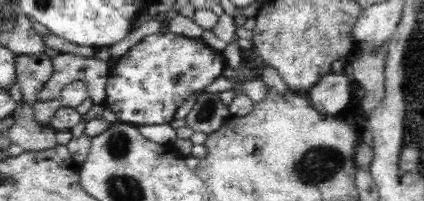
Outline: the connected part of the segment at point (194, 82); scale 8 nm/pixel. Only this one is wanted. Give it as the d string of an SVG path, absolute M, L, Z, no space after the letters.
M154 33L146 35L139 43L114 59L108 81L106 99L103 106L113 111L122 124L162 125L174 118L176 109L190 95L197 97L223 75L226 69L222 51L214 50L201 38L192 39L174 33Z

